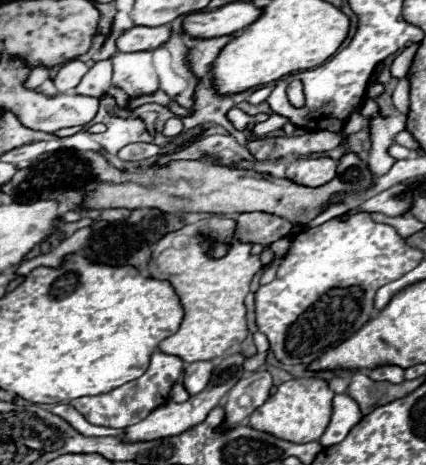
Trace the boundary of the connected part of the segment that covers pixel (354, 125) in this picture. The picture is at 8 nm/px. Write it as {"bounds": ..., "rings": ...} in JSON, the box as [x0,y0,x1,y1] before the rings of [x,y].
{"bounds":[345,111,365,133],"rings":[[[355,111],[355,113],[349,117],[349,121],[345,123],[345,131],[347,131],[347,133],[357,133],[357,131],[361,131],[361,129],[363,129],[363,125],[365,125],[363,115]]]}

